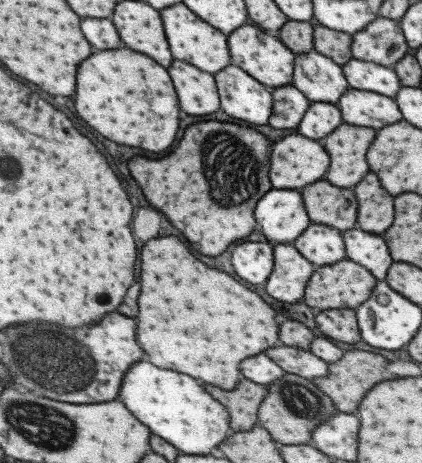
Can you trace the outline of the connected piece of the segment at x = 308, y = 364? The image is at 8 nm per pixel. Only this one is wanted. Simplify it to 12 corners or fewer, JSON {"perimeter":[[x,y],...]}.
{"perimeter":[[294,347],[262,351],[286,374],[324,377],[328,365]]}

